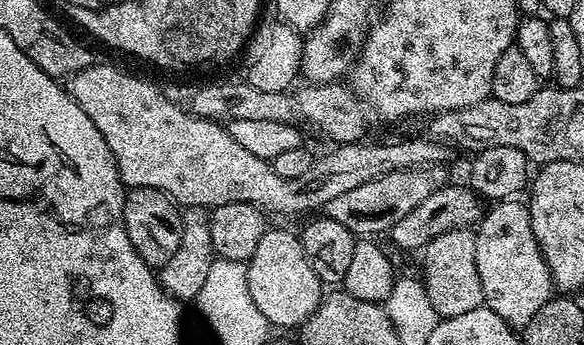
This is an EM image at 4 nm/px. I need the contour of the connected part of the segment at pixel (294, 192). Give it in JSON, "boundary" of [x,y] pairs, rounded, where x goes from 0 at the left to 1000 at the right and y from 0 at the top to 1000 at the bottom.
{"boundary":[[[163,180],[149,203],[135,203],[128,217],[116,223],[115,252],[122,284],[128,284],[128,296],[135,296],[135,307],[142,307],[142,322],[149,328],[149,342],[156,342],[156,354],[163,354],[163,368],[170,374],[170,388],[176,388],[176,412],[183,412],[183,423],[190,423],[190,446],[200,472],[200,501],[207,510],[207,530],[221,545],[257,545],[259,551],[272,551],[283,557],[298,580],[305,597],[317,603],[349,603],[363,609],[382,597],[389,586],[423,586],[445,603],[455,620],[476,614],[481,626],[509,626],[514,614],[536,614],[555,606],[560,586],[567,586],[567,574],[586,565],[604,548],[606,539],[622,539],[622,528],[635,528],[635,516],[656,516],[656,504],[670,504],[680,487],[724,487],[736,475],[767,478],[769,461],[774,458],[777,432],[764,417],[759,406],[745,406],[729,400],[729,406],[690,406],[683,417],[632,417],[634,412],[613,412],[608,417],[580,417],[565,426],[565,441],[545,449],[533,470],[533,484],[526,490],[514,516],[485,516],[478,504],[471,504],[466,472],[450,458],[437,458],[437,446],[428,446],[425,435],[416,435],[416,423],[409,423],[409,412],[402,412],[402,400],[396,400],[390,368],[384,357],[368,348],[349,348],[346,336],[332,336],[329,322],[308,313],[296,290],[288,290],[265,246],[255,232],[240,232],[235,220],[219,220],[207,197],[192,197],[187,186],[173,186]]]}

